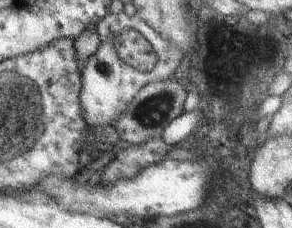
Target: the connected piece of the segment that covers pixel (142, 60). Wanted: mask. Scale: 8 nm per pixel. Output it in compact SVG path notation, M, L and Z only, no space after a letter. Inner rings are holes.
M127 29L113 36L111 43L115 46L121 61L137 68L139 71L151 71L155 67L156 56L152 45L138 31Z

